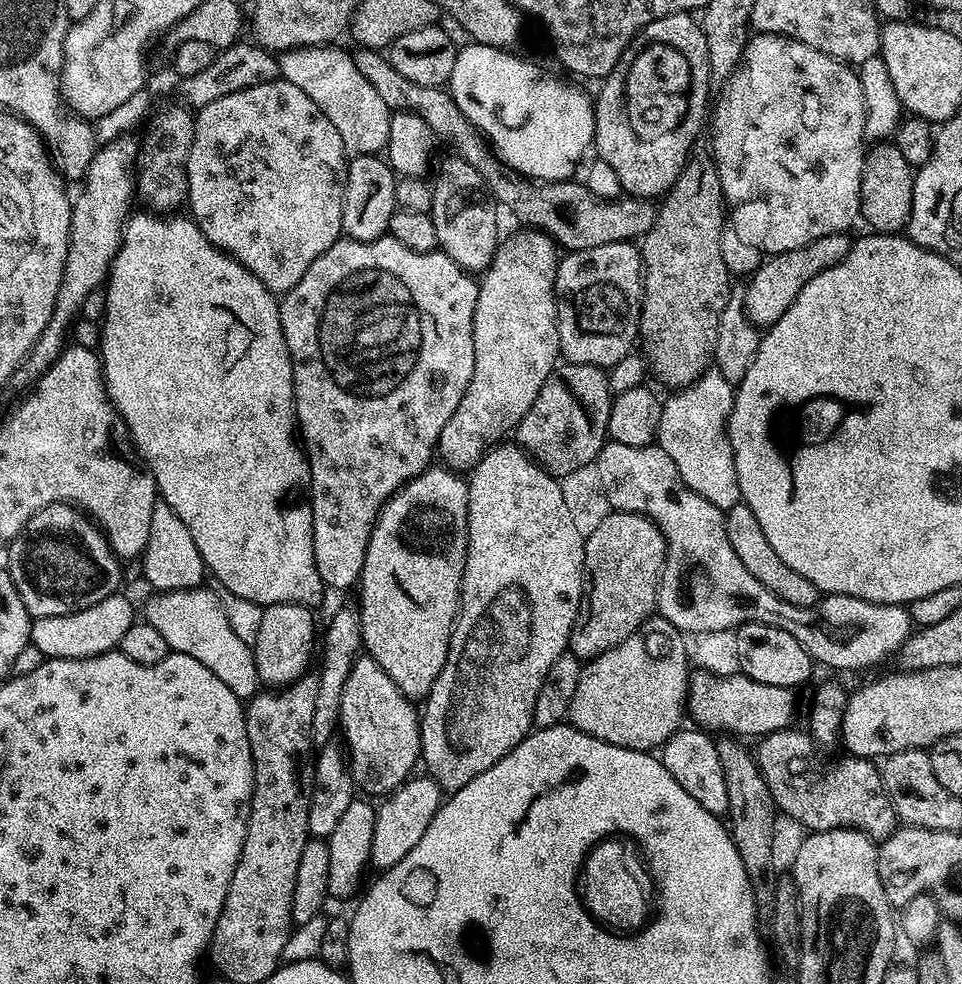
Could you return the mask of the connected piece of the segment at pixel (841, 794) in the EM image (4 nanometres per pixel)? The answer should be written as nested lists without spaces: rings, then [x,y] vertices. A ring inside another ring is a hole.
[[[801,730],[801,732],[792,731],[771,732],[770,735],[763,737],[757,743],[760,744],[757,748],[754,748],[756,764],[765,778],[766,786],[769,787],[777,809],[783,815],[785,812],[786,815],[801,820],[806,826],[805,829],[814,832],[825,832],[835,828],[854,828],[858,832],[865,832],[874,842],[885,840],[890,833],[896,831],[898,827],[896,811],[888,792],[884,789],[884,779],[880,777],[880,768],[871,759],[849,755],[848,760],[840,761],[833,772],[828,772],[825,776],[820,776],[817,780],[812,780],[808,784],[808,744],[810,745],[810,736],[804,730]]]

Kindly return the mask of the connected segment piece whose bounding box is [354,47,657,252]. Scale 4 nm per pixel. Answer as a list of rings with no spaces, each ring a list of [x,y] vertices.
[[[357,47],[354,57],[358,70],[365,76],[366,81],[370,82],[375,90],[378,90],[379,97],[389,109],[418,114],[418,118],[422,118],[422,122],[426,122],[426,126],[430,126],[433,137],[437,141],[445,140],[452,147],[449,149],[455,155],[462,157],[466,162],[470,162],[470,166],[474,166],[474,170],[478,170],[478,174],[484,179],[484,184],[497,205],[503,206],[505,204],[518,219],[525,220],[528,223],[525,225],[548,233],[561,249],[577,252],[578,250],[590,250],[593,246],[606,246],[610,242],[618,242],[619,240],[632,242],[637,238],[644,237],[650,230],[650,226],[654,226],[657,205],[653,201],[639,200],[636,196],[627,194],[621,195],[615,200],[600,200],[589,190],[587,183],[580,181],[579,184],[576,178],[537,180],[528,174],[523,176],[522,173],[515,172],[515,167],[503,164],[500,161],[499,156],[493,152],[492,145],[485,140],[484,135],[471,124],[466,118],[466,114],[462,114],[462,110],[458,110],[451,91],[447,87],[418,86],[418,82],[410,82],[410,78],[398,74],[398,70],[394,70],[394,66],[390,66],[390,62],[383,51],[374,48]]]

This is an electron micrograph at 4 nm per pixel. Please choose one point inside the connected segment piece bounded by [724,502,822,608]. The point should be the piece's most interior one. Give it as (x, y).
(742, 531)

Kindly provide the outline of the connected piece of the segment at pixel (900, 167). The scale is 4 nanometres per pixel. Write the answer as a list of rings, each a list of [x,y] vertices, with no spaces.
[[[880,142],[867,149],[860,183],[860,215],[873,233],[900,234],[907,229],[914,186],[914,165],[902,158],[895,142]]]

